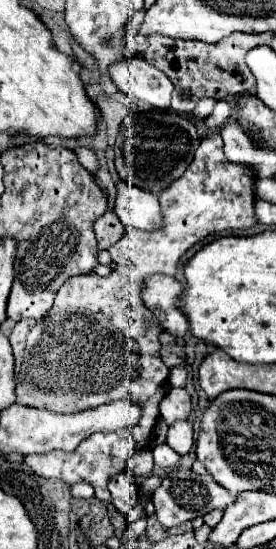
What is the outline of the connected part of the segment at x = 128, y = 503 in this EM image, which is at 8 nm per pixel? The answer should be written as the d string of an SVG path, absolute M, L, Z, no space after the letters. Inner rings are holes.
M120 472L114 478L110 478L110 494L112 494L112 504L128 516L130 510L138 504L138 488L134 484L134 478L130 472Z

